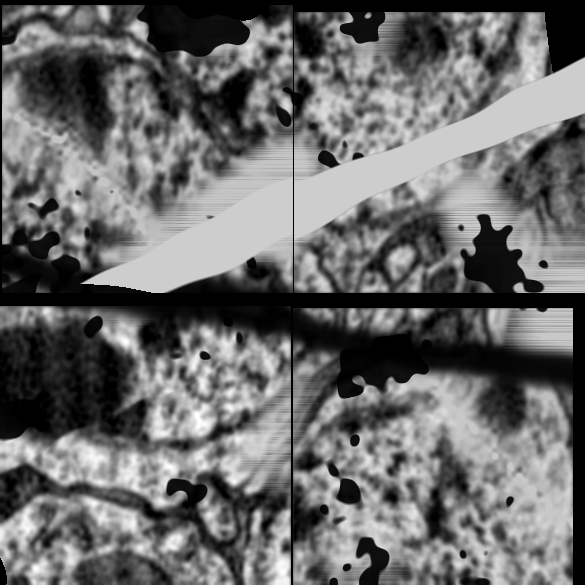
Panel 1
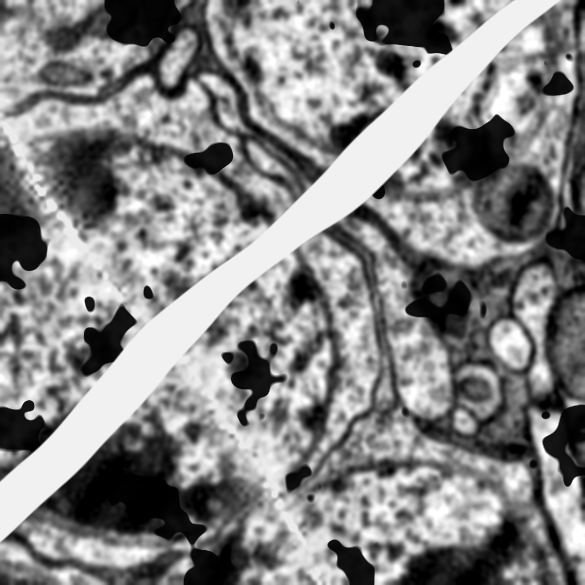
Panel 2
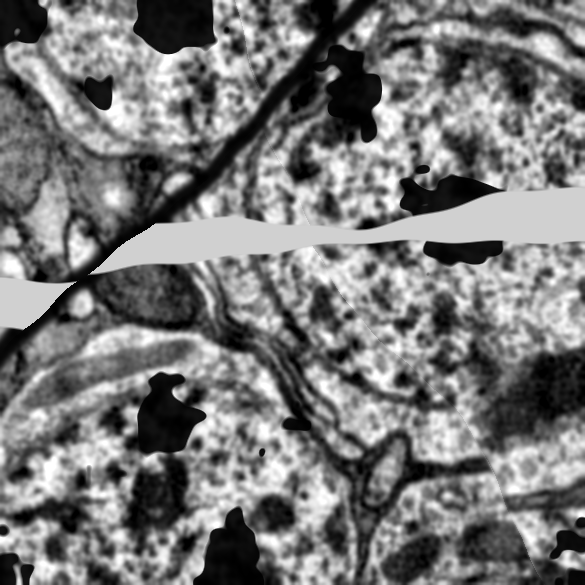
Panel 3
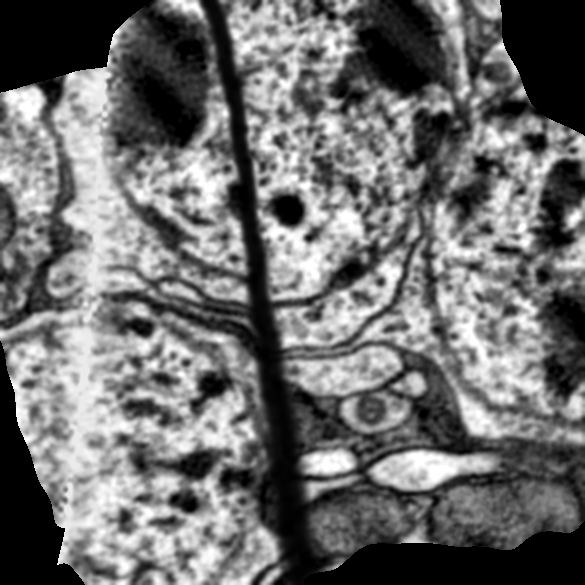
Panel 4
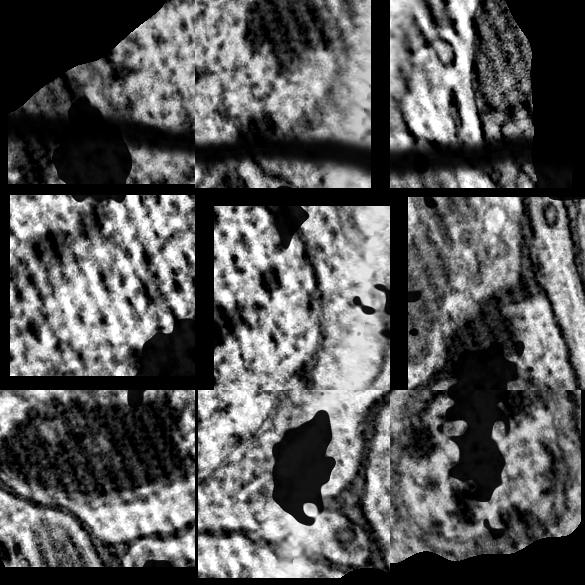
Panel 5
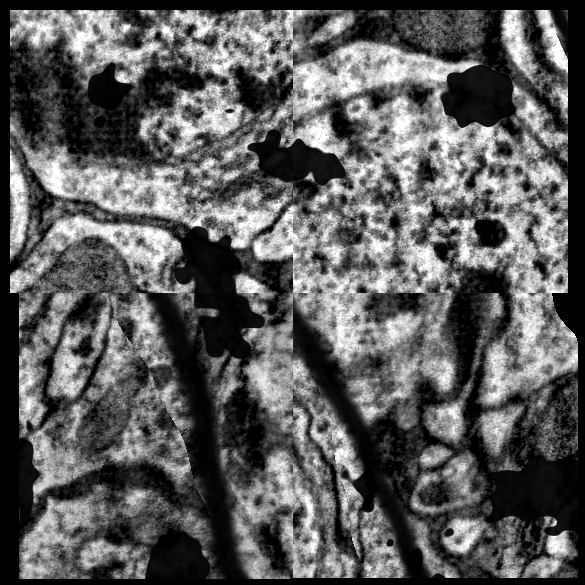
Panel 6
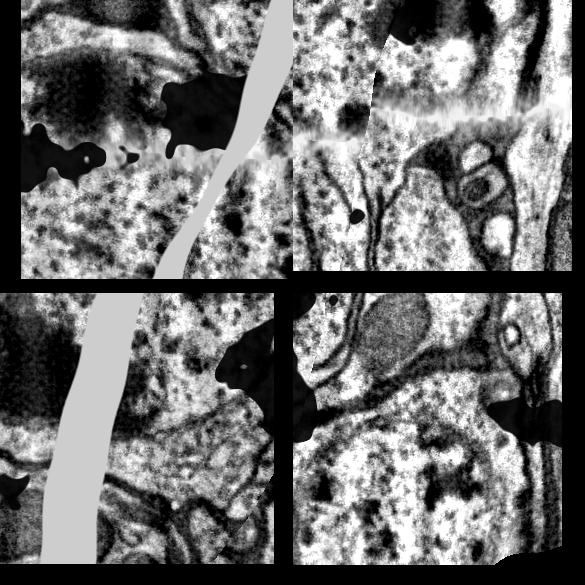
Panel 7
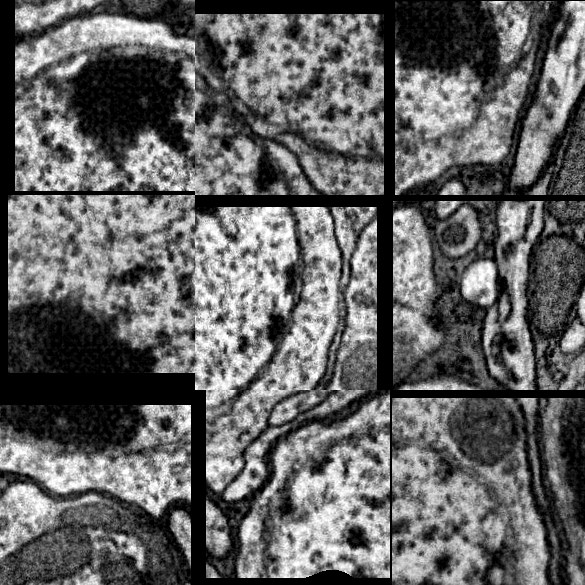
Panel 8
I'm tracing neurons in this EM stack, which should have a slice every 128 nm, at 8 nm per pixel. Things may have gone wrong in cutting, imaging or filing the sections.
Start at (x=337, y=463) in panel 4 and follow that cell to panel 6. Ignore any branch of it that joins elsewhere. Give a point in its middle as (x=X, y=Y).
(x=460, y=535)

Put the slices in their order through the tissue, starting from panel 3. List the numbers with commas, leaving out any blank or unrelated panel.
3, 1, 4, 2, 8, 7, 5, 6

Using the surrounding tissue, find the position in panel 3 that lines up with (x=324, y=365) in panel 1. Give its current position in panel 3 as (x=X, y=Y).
(x=267, y=342)

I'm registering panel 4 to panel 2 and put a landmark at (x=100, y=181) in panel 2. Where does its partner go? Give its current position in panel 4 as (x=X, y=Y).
(x=156, y=145)

